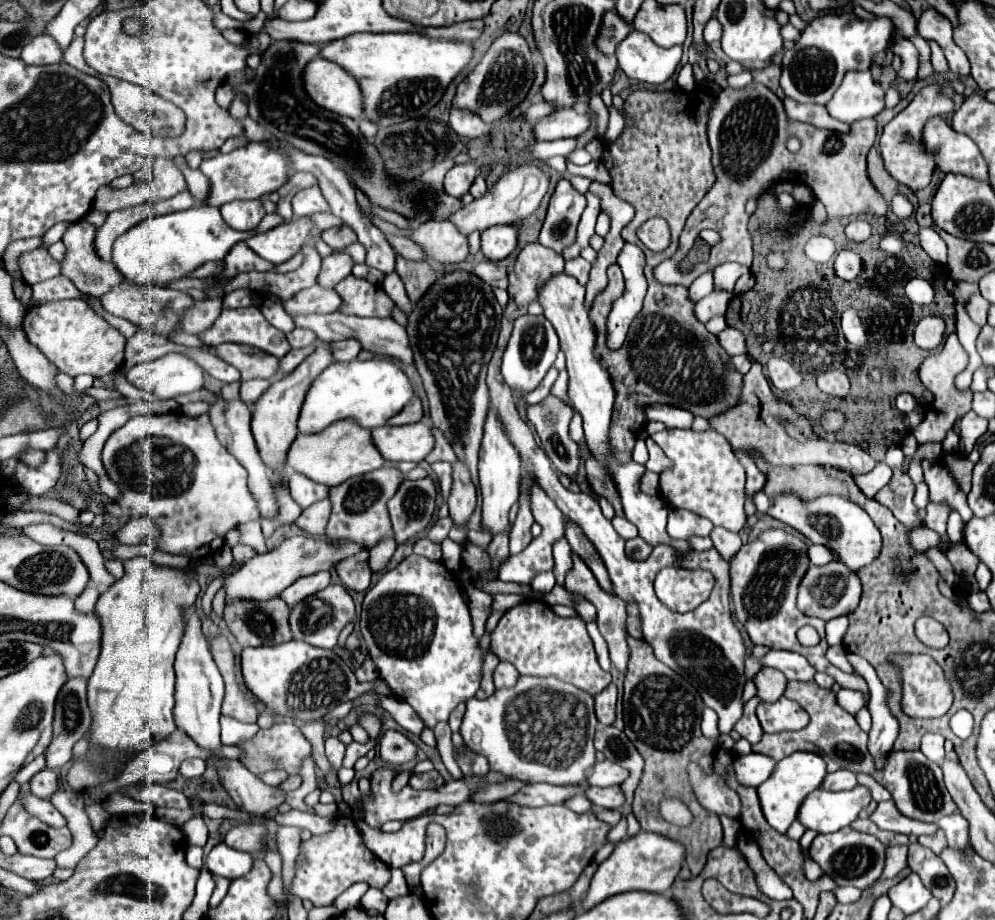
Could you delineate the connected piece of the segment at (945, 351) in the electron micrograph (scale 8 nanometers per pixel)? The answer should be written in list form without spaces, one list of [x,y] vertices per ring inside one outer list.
[[[951,333],[944,341],[944,347],[938,353],[932,353],[930,357],[926,357],[926,361],[920,367],[920,379],[924,383],[926,389],[930,389],[934,393],[934,403],[927,408],[922,423],[912,431],[912,435],[920,441],[938,441],[941,442],[946,433],[954,427],[954,423],[958,419],[962,419],[962,415],[966,415],[972,407],[972,391],[956,391],[954,389],[954,377],[966,369],[969,363],[968,353],[964,351],[964,347],[960,345],[960,341],[956,333]]]

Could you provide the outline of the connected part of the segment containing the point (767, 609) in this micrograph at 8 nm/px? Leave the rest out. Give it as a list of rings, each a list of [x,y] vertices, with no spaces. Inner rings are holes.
[[[766,529],[756,541],[742,545],[738,555],[730,563],[730,589],[732,589],[736,619],[746,627],[754,645],[800,653],[802,657],[808,659],[808,663],[814,665],[816,671],[822,671],[822,673],[828,673],[830,677],[834,677],[834,681],[840,687],[860,691],[864,695],[866,707],[868,707],[870,693],[868,693],[866,681],[860,675],[850,675],[850,673],[840,671],[826,659],[828,643],[824,639],[824,621],[810,619],[804,613],[800,613],[796,607],[796,591],[798,591],[800,579],[808,567],[810,567],[810,561],[806,555],[806,543],[800,537],[790,535],[782,529]],[[804,625],[812,625],[818,631],[818,635],[822,637],[820,643],[812,649],[802,647],[800,641],[796,639],[798,629]]]

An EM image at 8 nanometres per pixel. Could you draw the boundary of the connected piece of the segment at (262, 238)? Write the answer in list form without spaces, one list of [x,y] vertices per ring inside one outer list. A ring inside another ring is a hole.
[[[298,217],[290,223],[276,225],[266,233],[258,233],[246,239],[246,243],[266,261],[280,265],[306,245],[306,237],[310,235],[312,229],[314,223],[308,217]]]

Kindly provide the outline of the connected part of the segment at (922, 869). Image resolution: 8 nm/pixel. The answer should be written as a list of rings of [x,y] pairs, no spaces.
[[[856,819],[852,823],[852,829],[858,831],[866,831],[872,833],[874,837],[878,837],[882,843],[886,845],[898,845],[904,843],[908,845],[908,867],[920,875],[922,883],[932,891],[932,895],[942,903],[950,903],[952,895],[954,895],[954,879],[948,871],[948,867],[944,865],[944,861],[934,855],[930,849],[922,847],[918,843],[916,837],[908,837],[908,835],[896,835],[896,833],[886,833],[880,831],[876,825],[872,825],[868,819]]]

